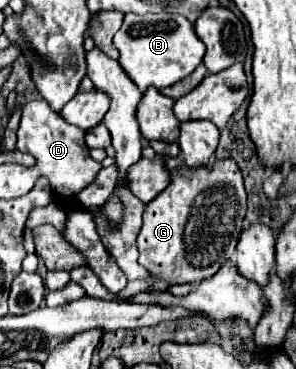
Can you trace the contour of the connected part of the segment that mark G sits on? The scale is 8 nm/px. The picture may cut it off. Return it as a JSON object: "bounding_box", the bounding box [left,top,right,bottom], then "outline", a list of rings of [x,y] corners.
{"bounding_box":[117,158,247,298],"outline":[[[225,158],[203,168],[181,164],[171,170],[169,186],[145,206],[143,226],[137,234],[139,264],[151,274],[145,280],[127,283],[117,298],[143,292],[151,282],[163,278],[169,284],[199,284],[211,278],[235,252],[243,218],[247,214],[247,194],[235,160]]]}

